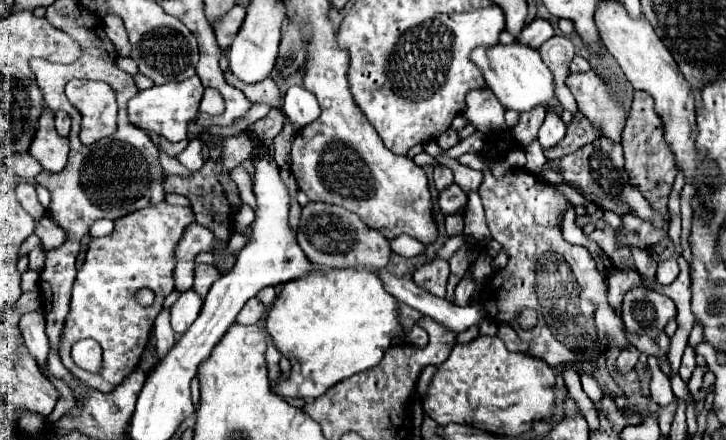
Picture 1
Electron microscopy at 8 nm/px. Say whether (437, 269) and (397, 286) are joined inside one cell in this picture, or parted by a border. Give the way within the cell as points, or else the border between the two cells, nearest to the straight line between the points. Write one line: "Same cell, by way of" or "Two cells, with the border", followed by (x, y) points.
Two cells, with the border (412, 276), (419, 287), (440, 298), (445, 298)

